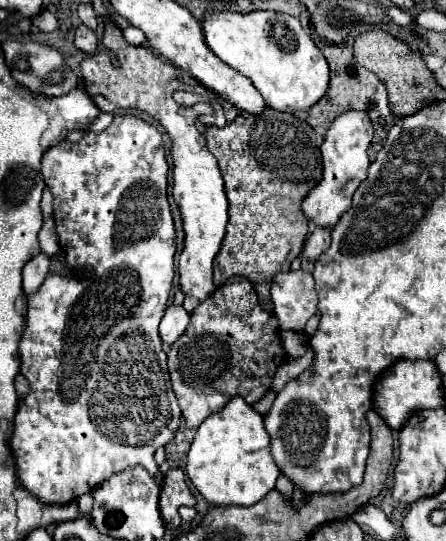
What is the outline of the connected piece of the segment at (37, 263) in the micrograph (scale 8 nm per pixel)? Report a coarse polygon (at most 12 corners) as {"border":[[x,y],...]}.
{"border":[[38,253],[22,273],[24,293],[42,285],[50,257]]}

